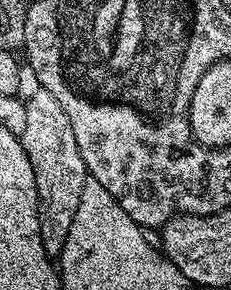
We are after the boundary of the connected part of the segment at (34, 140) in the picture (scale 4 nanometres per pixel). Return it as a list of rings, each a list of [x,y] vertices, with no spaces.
[[[38,87],[36,91],[24,101],[27,123],[19,139],[35,170],[43,250],[50,258],[57,258],[71,230],[71,222],[75,222],[75,210],[79,210],[79,197],[83,194],[87,173],[83,154],[79,154],[79,146],[75,142],[75,130],[71,130],[71,118],[67,118],[67,110],[59,106],[55,94],[43,87]]]

